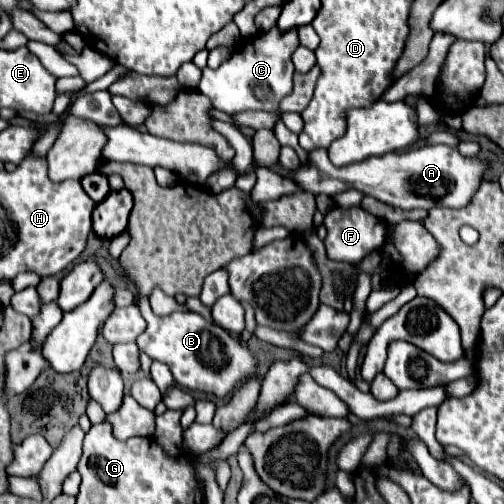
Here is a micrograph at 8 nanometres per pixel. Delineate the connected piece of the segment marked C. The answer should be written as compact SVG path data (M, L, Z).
M278 26L268 30L266 34L256 34L252 38L244 38L234 48L232 56L222 62L216 70L204 68L198 90L210 98L212 106L226 112L244 112L244 110L264 110L278 112L280 100L292 92L292 52L300 46L298 30L280 32Z

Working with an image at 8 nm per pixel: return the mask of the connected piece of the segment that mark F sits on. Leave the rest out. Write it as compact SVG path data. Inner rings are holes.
M334 206L326 214L324 224L328 228L328 236L324 240L324 246L326 246L328 258L332 258L332 260L358 264L366 254L370 254L372 250L378 250L378 248L382 248L386 244L386 236L388 236L386 222L382 222L380 218L364 212L360 206L354 206L354 208Z

